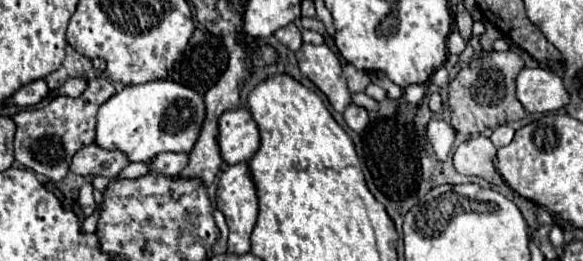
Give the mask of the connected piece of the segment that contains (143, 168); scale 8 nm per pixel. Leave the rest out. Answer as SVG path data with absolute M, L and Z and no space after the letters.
M130 163L128 169L124 169L118 177L142 177L150 171L150 163Z

